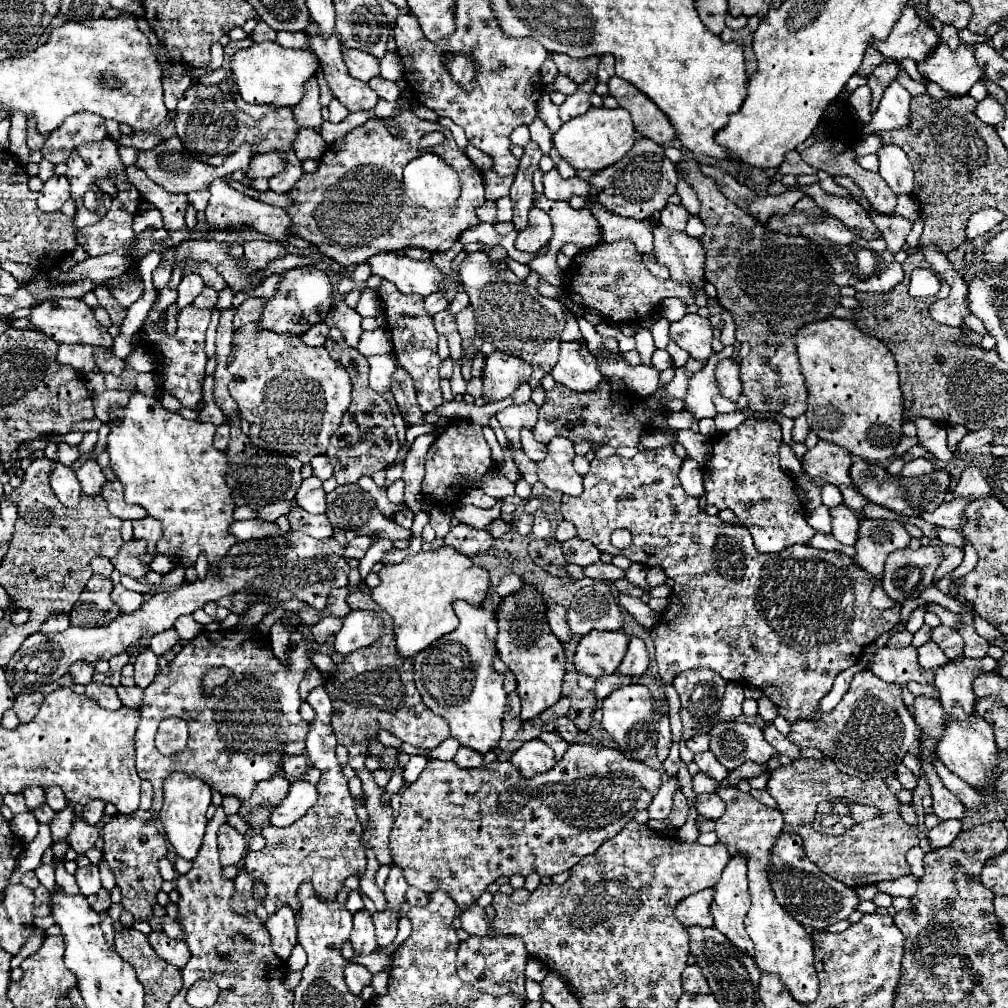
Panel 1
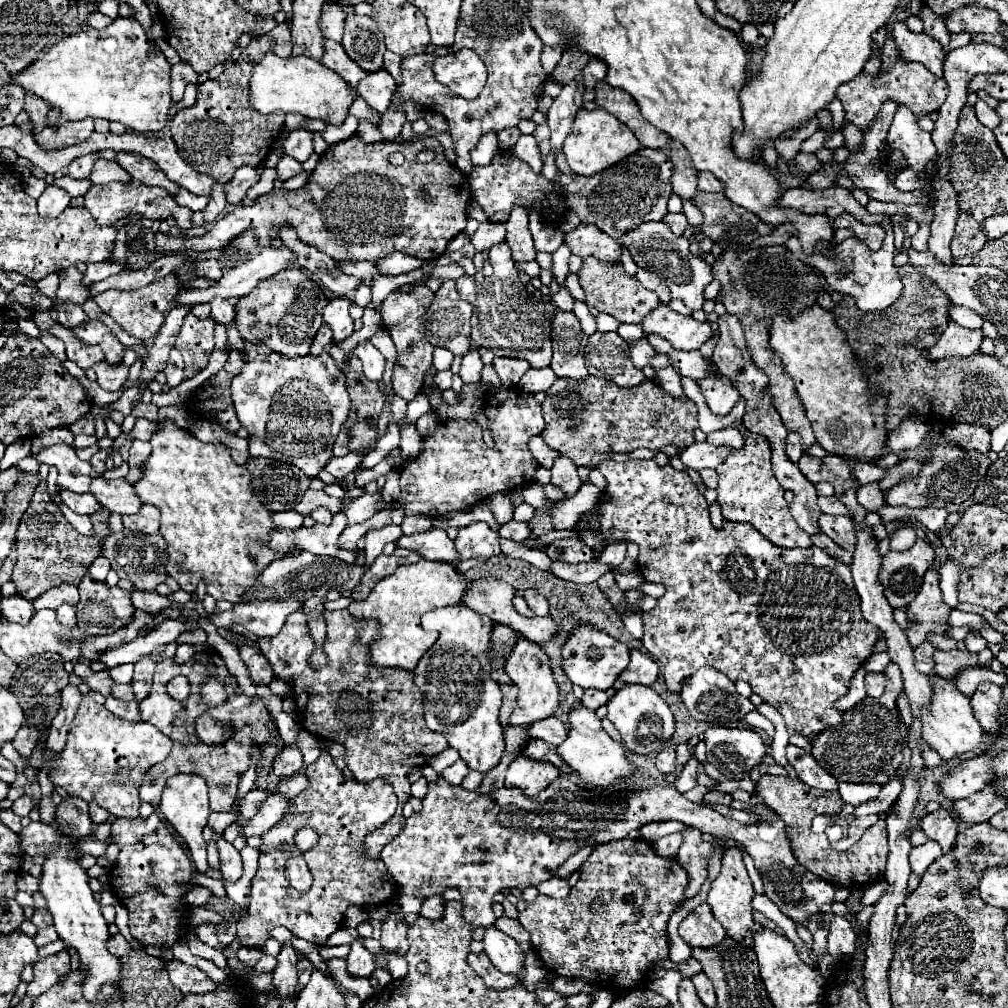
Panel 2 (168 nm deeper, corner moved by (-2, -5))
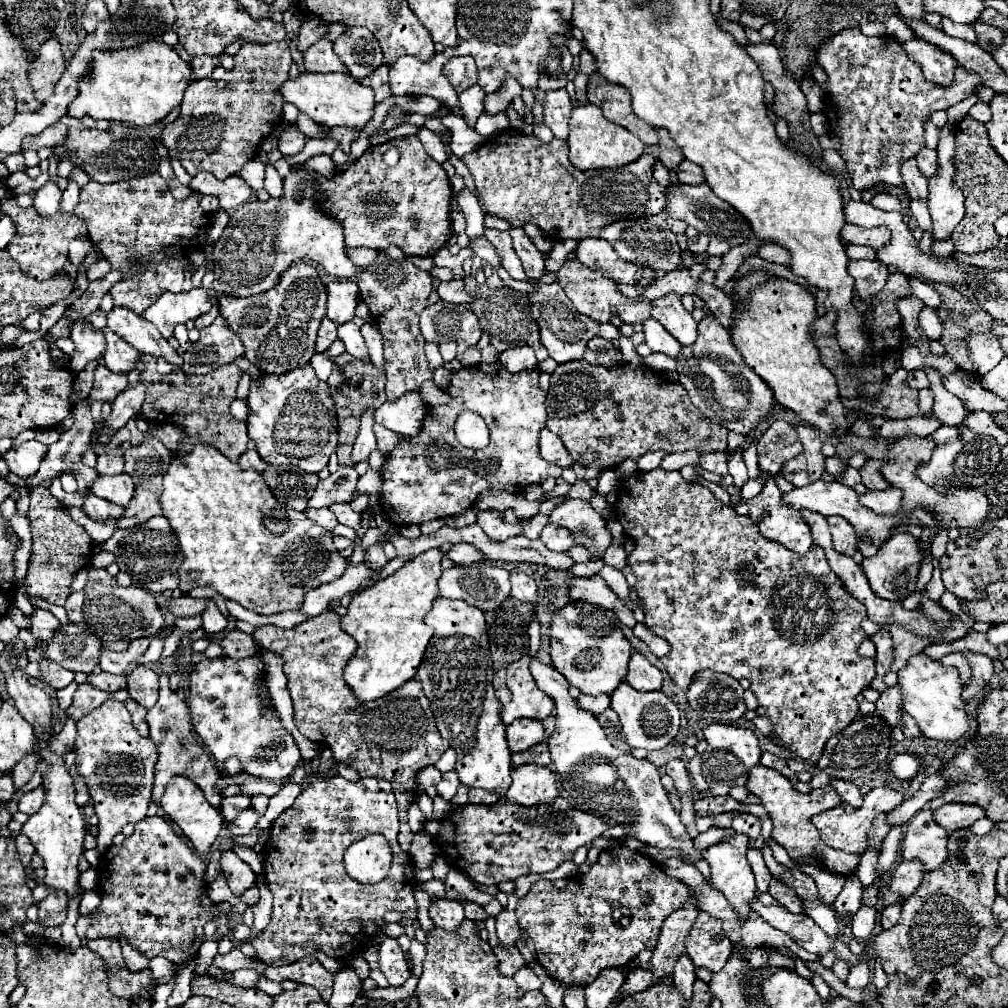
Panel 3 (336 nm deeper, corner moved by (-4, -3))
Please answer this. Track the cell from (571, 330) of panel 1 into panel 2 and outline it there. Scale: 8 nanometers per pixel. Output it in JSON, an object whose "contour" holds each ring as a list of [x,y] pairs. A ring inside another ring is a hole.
{"contour":[[[580,225],[578,229],[564,235],[564,243],[572,249],[574,255],[582,259],[592,255],[608,263],[620,263],[620,255],[622,255],[620,243],[610,235],[602,233],[598,227]]]}

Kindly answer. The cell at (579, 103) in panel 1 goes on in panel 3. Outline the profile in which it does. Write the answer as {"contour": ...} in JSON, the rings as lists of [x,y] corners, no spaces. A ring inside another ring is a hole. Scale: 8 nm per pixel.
{"contour":[[[558,89],[546,93],[546,107],[544,107],[544,123],[552,129],[554,137],[566,141],[568,137],[568,121],[572,113],[572,101],[566,89]]]}

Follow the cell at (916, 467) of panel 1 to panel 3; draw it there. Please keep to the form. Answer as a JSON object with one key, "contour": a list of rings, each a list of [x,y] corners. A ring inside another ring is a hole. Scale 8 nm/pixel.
{"contour":[[[868,459],[868,463],[860,469],[860,475],[862,475],[862,483],[868,487],[868,489],[890,489],[892,485],[884,479],[884,475],[880,473],[880,467],[882,467],[882,459]]]}

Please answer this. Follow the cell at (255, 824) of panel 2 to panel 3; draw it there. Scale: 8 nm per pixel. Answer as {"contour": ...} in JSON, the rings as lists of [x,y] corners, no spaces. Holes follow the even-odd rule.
{"contour":[[[250,807],[248,811],[240,813],[234,821],[230,821],[230,823],[228,823],[228,829],[230,829],[230,833],[232,833],[232,835],[248,835],[248,833],[256,827],[258,819],[260,819],[258,811]]]}

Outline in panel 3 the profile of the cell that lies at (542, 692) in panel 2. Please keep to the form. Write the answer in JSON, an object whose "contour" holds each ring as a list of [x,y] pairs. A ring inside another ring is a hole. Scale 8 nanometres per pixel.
{"contour":[[[522,655],[520,661],[510,663],[508,669],[508,689],[512,691],[512,701],[502,707],[502,719],[510,725],[514,719],[546,719],[554,711],[554,701],[540,691],[530,673],[530,655]]]}

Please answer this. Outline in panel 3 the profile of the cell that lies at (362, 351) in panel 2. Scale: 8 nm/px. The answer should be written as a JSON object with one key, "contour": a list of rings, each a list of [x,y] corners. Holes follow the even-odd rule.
{"contour":[[[348,323],[348,325],[340,325],[338,327],[338,337],[344,341],[346,345],[346,351],[352,353],[352,357],[356,359],[368,359],[368,347],[364,343],[364,337],[360,333],[360,329],[354,325],[354,323]]]}

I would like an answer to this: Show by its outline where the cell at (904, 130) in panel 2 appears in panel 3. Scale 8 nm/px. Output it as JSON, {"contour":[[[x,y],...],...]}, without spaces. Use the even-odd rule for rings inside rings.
{"contour":[[[920,149],[918,155],[916,155],[916,161],[918,161],[918,167],[922,171],[922,175],[926,177],[932,177],[932,173],[936,173],[938,169],[938,163],[936,163],[936,149]]]}

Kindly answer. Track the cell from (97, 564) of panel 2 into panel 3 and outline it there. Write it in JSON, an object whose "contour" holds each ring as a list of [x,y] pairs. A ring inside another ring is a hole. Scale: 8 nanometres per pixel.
{"contour":[[[100,551],[92,557],[92,567],[94,569],[106,569],[110,563],[114,563],[114,555],[108,551]]]}

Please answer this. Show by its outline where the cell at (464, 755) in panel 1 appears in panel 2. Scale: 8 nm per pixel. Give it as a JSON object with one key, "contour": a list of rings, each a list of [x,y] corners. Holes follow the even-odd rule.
{"contour":[[[456,761],[454,765],[450,765],[450,767],[442,773],[442,777],[446,777],[446,779],[450,781],[450,785],[460,785],[466,775],[468,775],[468,767],[466,767],[462,761]]]}

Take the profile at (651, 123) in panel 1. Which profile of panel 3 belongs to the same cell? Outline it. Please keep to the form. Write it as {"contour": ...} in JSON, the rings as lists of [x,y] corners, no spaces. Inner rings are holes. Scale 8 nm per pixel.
{"contour":[[[594,73],[588,83],[588,101],[598,105],[606,119],[626,127],[642,143],[656,145],[660,141],[658,131],[652,125],[644,123],[640,117],[636,117],[630,105],[630,93],[622,85],[608,83],[604,81],[604,77],[600,77],[600,73]]]}

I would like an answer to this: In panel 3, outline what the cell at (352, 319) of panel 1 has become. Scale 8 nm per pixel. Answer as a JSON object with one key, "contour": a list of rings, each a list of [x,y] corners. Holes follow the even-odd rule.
{"contour":[[[332,281],[328,287],[328,309],[326,315],[336,325],[344,325],[354,319],[354,309],[360,299],[358,285],[354,281]]]}

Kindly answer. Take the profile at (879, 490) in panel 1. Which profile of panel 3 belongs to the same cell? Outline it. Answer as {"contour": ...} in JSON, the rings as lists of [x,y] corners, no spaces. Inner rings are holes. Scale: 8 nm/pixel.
{"contour":[[[962,425],[956,427],[940,427],[930,435],[936,441],[930,461],[918,465],[916,475],[926,483],[932,485],[940,495],[948,495],[952,487],[970,489],[970,487],[984,487],[988,477],[994,473],[1000,461],[1000,447],[992,437],[984,437],[964,429]]]}

